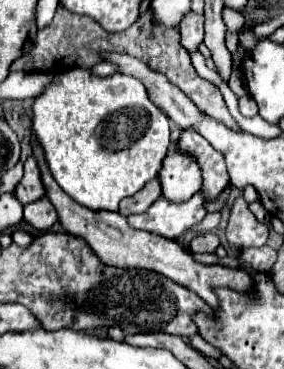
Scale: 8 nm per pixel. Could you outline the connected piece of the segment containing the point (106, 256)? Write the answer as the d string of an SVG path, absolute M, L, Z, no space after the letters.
M35 133L31 135L31 149L33 149L33 155L35 155L35 159L39 163L39 169L41 169L41 179L43 179L43 185L47 189L47 199L53 203L53 207L59 215L59 223L71 235L83 237L91 245L91 249L107 265L139 267L139 269L161 273L161 275L169 277L171 281L175 281L175 283L191 289L193 293L197 293L213 309L219 309L219 297L215 293L219 287L227 287L227 289L233 289L237 293L251 293L251 285L255 285L255 281L243 269L231 269L231 267L225 267L225 265L201 265L193 259L191 251L181 247L177 241L171 241L163 235L131 229L127 219L117 211L93 211L93 209L87 209L87 207L71 201L71 197L67 197L67 193L63 193L63 189L59 189L57 181L49 173L47 161L43 157L43 149L41 149Z

